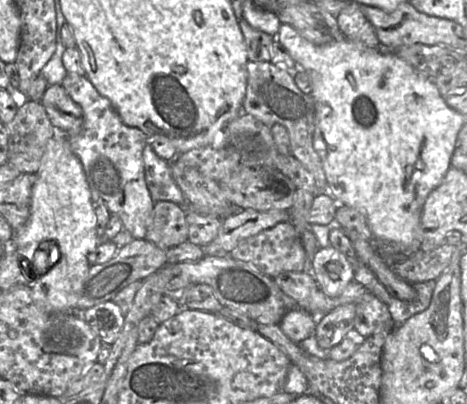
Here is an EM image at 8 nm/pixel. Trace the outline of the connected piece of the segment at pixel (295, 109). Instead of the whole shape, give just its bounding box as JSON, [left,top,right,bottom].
[242,60,327,193]

